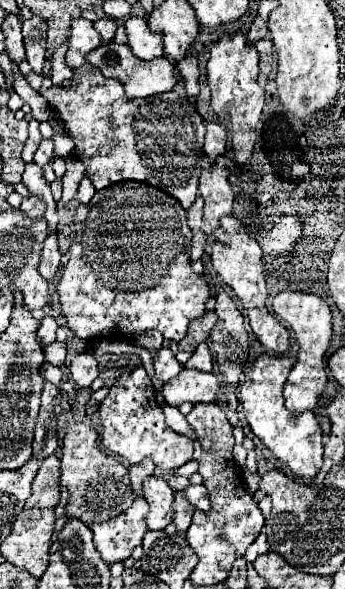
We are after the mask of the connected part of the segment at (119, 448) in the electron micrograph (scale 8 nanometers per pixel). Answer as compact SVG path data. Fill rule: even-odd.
M138 367L132 373L124 373L102 401L98 413L102 421L102 445L124 457L130 465L140 463L144 457L152 457L156 467L174 471L192 457L194 443L188 437L174 433L166 425L164 413L156 403L154 385L144 367Z

